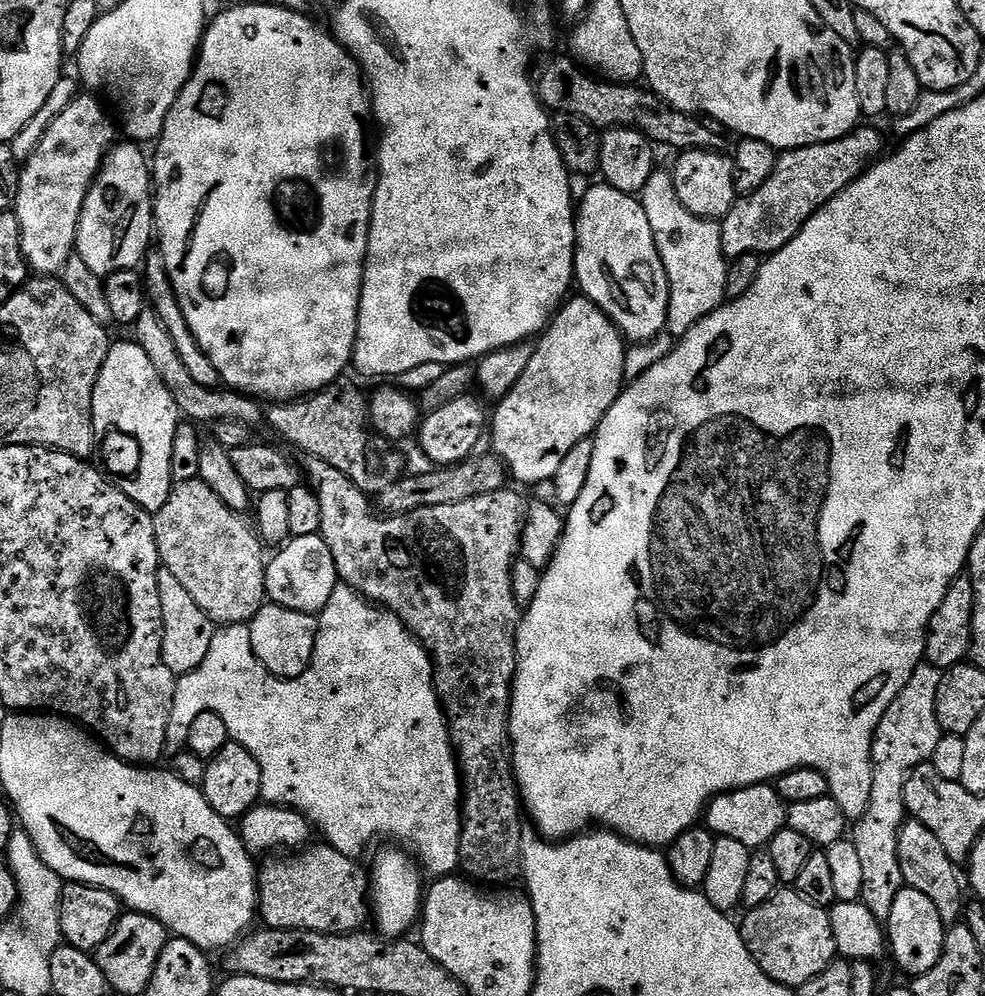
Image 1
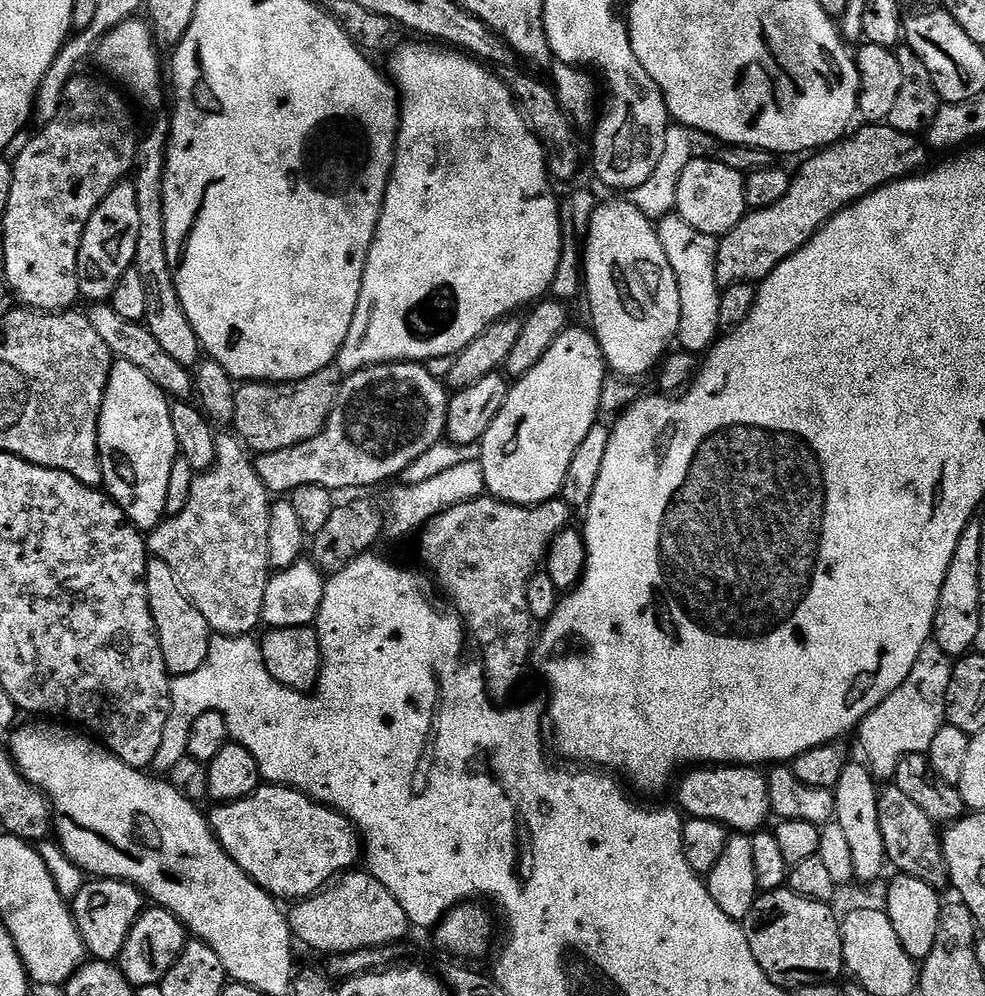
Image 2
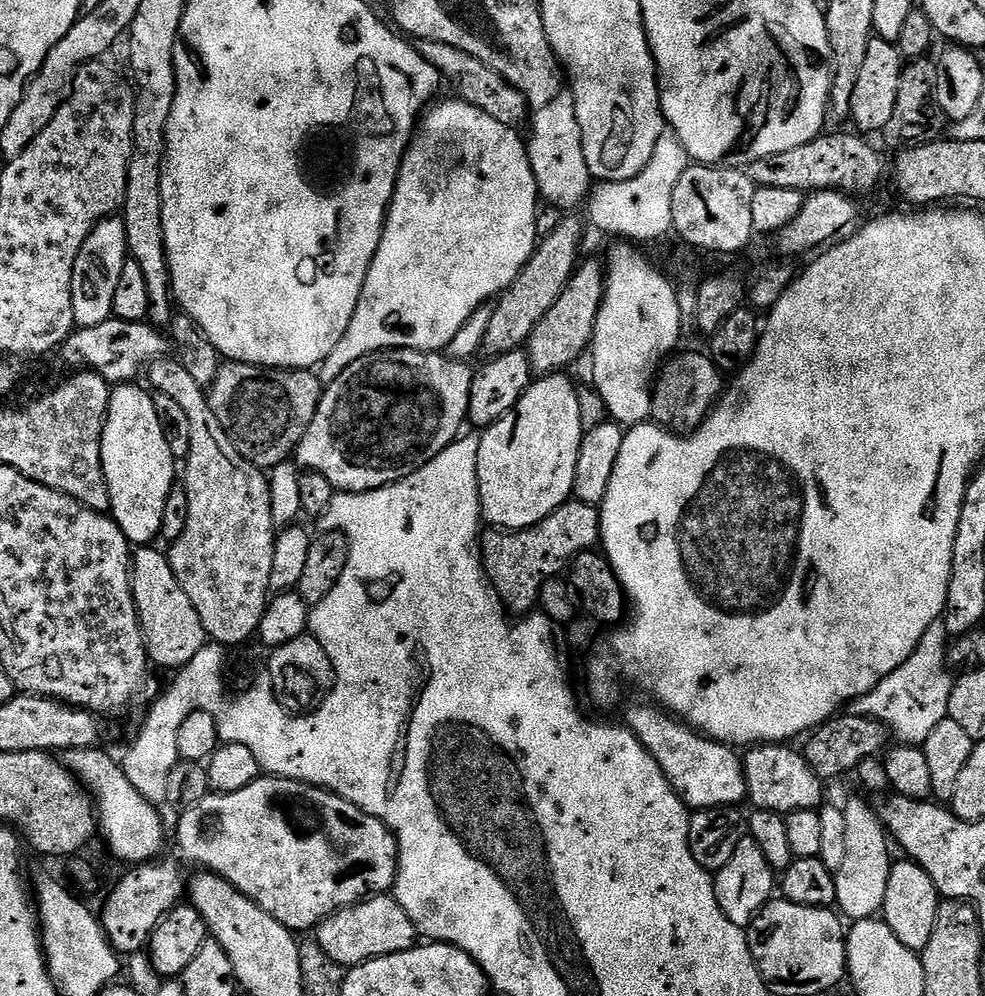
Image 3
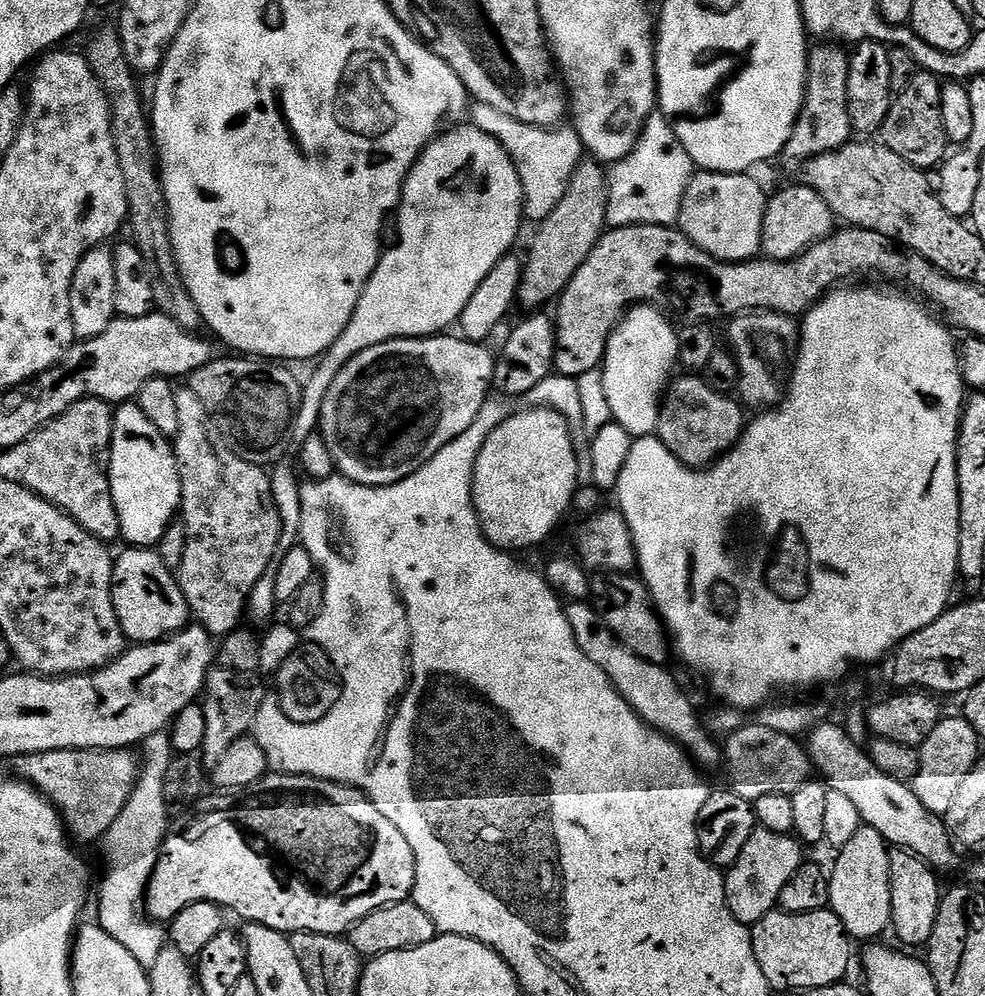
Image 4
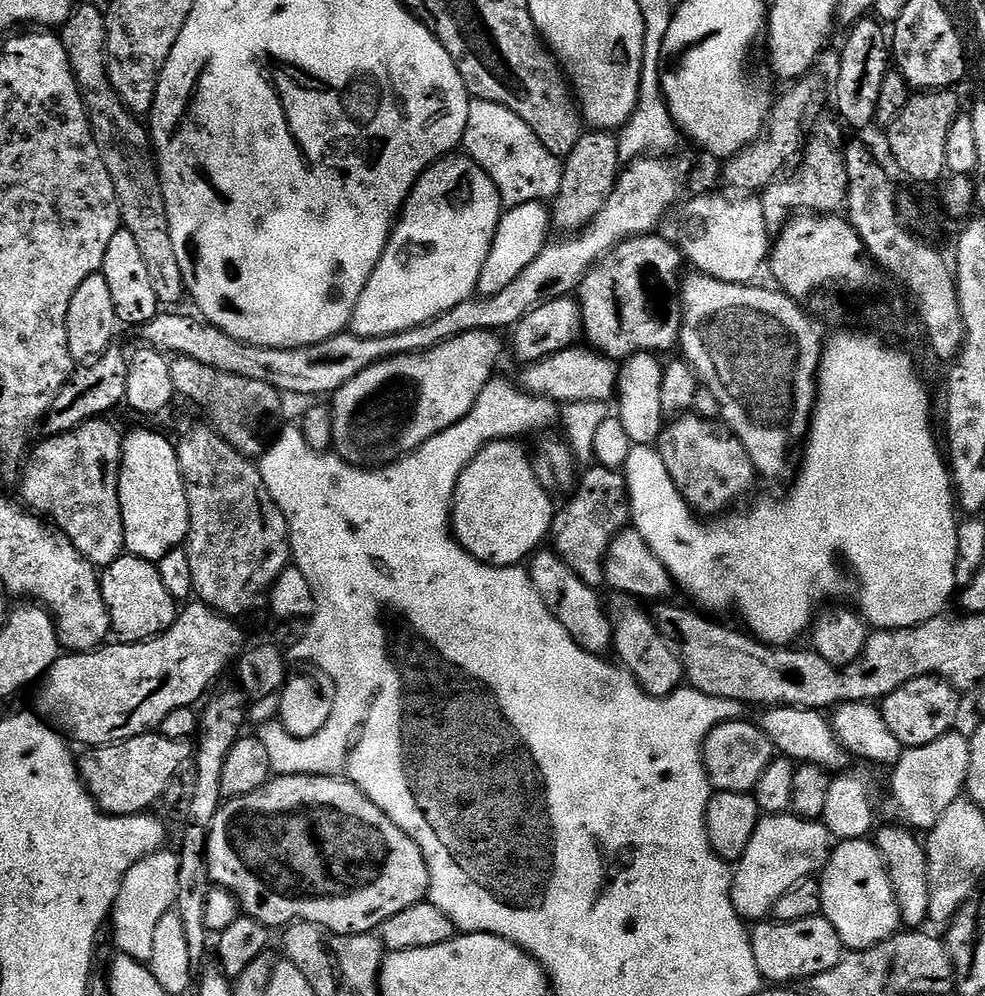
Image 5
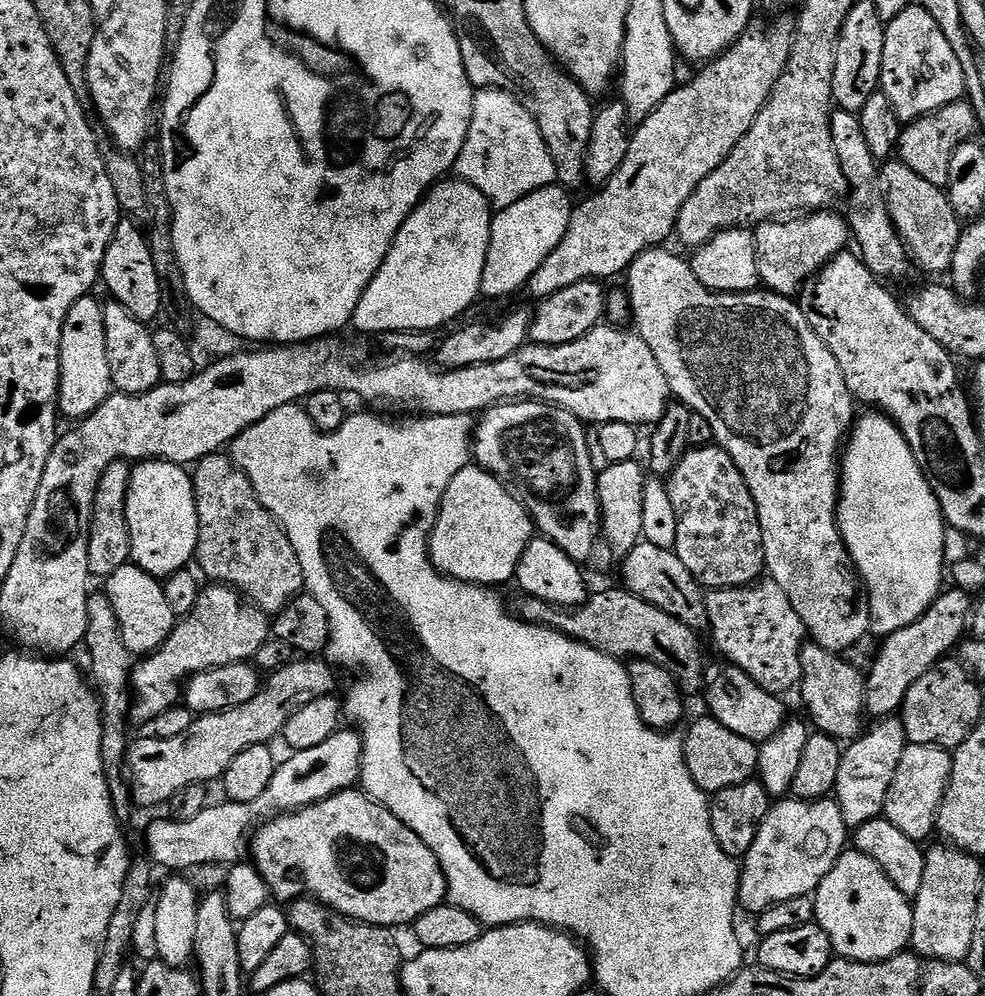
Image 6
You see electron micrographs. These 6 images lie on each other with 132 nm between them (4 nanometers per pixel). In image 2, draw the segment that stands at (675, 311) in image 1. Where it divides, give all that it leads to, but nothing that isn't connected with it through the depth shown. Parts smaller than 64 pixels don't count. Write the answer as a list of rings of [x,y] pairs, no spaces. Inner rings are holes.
[[[675,214],[659,217],[656,233],[658,242],[662,242],[662,250],[666,250],[666,262],[670,262],[670,270],[674,270],[678,298],[682,302],[675,343],[686,352],[707,353],[722,332],[718,314],[722,289],[716,281],[717,237],[694,230],[681,216]]]

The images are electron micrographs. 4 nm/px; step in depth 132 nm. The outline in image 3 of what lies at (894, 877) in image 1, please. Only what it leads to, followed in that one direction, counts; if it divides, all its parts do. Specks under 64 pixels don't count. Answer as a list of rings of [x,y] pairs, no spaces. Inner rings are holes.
[[[937,622],[930,626],[930,630],[926,630],[926,634],[922,634],[922,642],[914,654],[910,654],[910,658],[906,658],[906,662],[902,662],[894,674],[882,678],[874,690],[847,705],[847,715],[865,716],[878,721],[901,744],[923,746],[926,738],[930,738],[934,726],[948,719],[954,683],[954,676],[948,673],[948,668],[950,669],[950,637],[943,623]]]

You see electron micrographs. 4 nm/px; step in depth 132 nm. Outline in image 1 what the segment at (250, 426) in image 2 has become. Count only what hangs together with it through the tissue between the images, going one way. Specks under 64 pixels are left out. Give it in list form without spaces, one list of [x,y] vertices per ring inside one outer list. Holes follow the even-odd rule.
[[[341,378],[311,396],[273,403],[267,409],[266,424],[286,443],[301,448],[305,457],[313,456],[334,466],[334,470],[342,470],[365,494],[379,494],[405,475],[403,454],[395,452],[392,449],[395,447],[374,434],[370,427],[369,401],[358,389],[352,388],[348,378]]]

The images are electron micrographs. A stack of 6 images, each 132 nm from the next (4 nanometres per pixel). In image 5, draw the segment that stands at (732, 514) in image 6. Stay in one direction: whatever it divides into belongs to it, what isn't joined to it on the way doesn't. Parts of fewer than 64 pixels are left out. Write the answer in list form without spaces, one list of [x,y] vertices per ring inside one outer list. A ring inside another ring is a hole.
[[[685,414],[682,416],[677,416],[671,422],[665,423],[658,441],[658,451],[662,462],[666,466],[666,470],[670,474],[670,478],[674,482],[674,486],[682,494],[682,498],[687,502],[688,507],[696,513],[697,517],[700,518],[719,518],[729,511],[728,508],[731,504],[736,504],[752,487],[755,486],[756,480],[758,481],[758,473],[756,467],[752,464],[752,459],[750,454],[746,450],[746,446],[742,446],[742,442],[733,437],[732,432],[728,428],[728,425],[721,422],[720,420],[704,420],[701,416],[695,414]]]

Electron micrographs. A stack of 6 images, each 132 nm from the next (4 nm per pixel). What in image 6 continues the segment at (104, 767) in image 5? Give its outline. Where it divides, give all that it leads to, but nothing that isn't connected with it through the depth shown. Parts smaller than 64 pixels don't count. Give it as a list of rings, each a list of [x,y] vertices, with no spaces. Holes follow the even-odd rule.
[[[296,658],[291,664],[282,666],[277,672],[271,673],[263,681],[262,687],[257,696],[251,698],[250,702],[245,702],[242,706],[235,706],[225,712],[210,713],[208,715],[197,715],[192,721],[190,730],[186,730],[179,738],[158,739],[157,736],[145,735],[145,740],[131,741],[126,761],[127,771],[130,773],[130,787],[132,789],[132,799],[137,805],[144,808],[152,808],[155,804],[167,805],[168,799],[178,790],[185,786],[202,784],[211,785],[211,780],[219,781],[225,770],[242,754],[242,750],[250,750],[250,746],[259,744],[271,745],[272,739],[279,737],[283,733],[286,722],[302,706],[314,702],[323,696],[331,696],[337,690],[336,672],[327,659],[324,658]]]

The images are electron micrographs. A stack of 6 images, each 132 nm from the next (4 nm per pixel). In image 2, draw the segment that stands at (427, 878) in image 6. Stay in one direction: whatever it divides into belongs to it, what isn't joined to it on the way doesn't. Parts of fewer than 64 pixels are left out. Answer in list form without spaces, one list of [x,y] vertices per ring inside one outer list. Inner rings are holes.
[[[265,783],[256,789],[256,793],[233,804],[220,804],[210,812],[212,831],[216,840],[238,862],[241,870],[262,890],[275,896],[277,901],[299,902],[324,891],[341,874],[347,874],[362,860],[362,841],[355,824],[347,820],[335,808],[319,804],[317,800],[294,788],[285,788],[278,784]],[[92,878],[71,900],[70,907],[78,934],[82,934],[85,953],[94,960],[116,962],[120,959],[122,948],[126,946],[126,938],[130,938],[134,922],[138,922],[140,913],[146,907],[146,897],[139,888],[124,880]]]

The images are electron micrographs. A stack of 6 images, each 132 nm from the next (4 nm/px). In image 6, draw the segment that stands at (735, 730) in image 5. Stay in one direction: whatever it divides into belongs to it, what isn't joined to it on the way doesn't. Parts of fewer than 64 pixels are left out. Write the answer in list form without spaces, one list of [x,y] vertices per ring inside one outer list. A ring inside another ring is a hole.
[[[704,714],[701,720],[696,720],[688,728],[688,733],[683,733],[684,757],[686,766],[690,770],[690,778],[702,791],[709,794],[715,794],[722,790],[730,790],[730,786],[742,786],[742,782],[753,779],[756,776],[756,767],[758,766],[758,754],[760,749],[757,741],[750,738],[742,738],[742,734],[734,734],[734,730],[726,730],[722,722],[713,720],[711,715]]]

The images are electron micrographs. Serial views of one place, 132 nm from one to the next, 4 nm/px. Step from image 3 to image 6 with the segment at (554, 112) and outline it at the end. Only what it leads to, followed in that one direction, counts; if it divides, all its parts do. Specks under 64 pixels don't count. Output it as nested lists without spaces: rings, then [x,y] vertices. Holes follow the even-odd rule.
[[[481,88],[472,98],[472,117],[462,154],[456,159],[455,175],[482,190],[493,209],[514,206],[526,194],[557,183],[550,150],[538,130],[538,122],[510,93],[497,88]]]

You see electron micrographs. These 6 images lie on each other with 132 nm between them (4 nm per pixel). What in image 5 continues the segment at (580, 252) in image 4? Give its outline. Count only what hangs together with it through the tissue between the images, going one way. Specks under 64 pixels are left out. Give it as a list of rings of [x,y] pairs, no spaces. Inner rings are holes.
[[[585,131],[578,138],[578,146],[574,146],[574,150],[563,161],[563,166],[562,186],[558,186],[558,194],[550,204],[552,228],[555,231],[564,232],[560,234],[575,234],[581,232],[593,220],[598,214],[598,210],[602,210],[602,206],[606,206],[606,198],[610,198],[610,194],[616,185],[616,179],[620,177],[622,161],[618,154],[617,137],[610,132]]]

